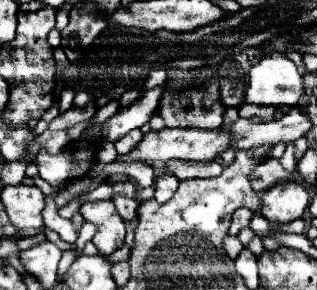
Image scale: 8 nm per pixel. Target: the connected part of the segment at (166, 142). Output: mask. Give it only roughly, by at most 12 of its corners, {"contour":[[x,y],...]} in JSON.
{"contour":[[165,128],[117,160],[165,170],[167,160],[211,162],[229,132]]}

